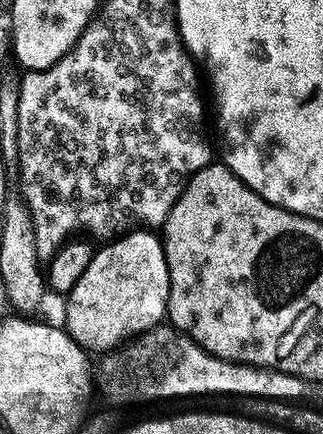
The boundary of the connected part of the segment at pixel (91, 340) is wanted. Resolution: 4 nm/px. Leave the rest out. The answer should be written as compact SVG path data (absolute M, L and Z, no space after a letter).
M125 231L109 239L112 241L105 248L97 247L90 258L90 266L86 266L86 274L82 274L67 293L66 331L89 353L103 354L125 343L129 334L145 332L165 319L170 274L164 246L161 237L152 233L155 231L142 231L146 232Z

